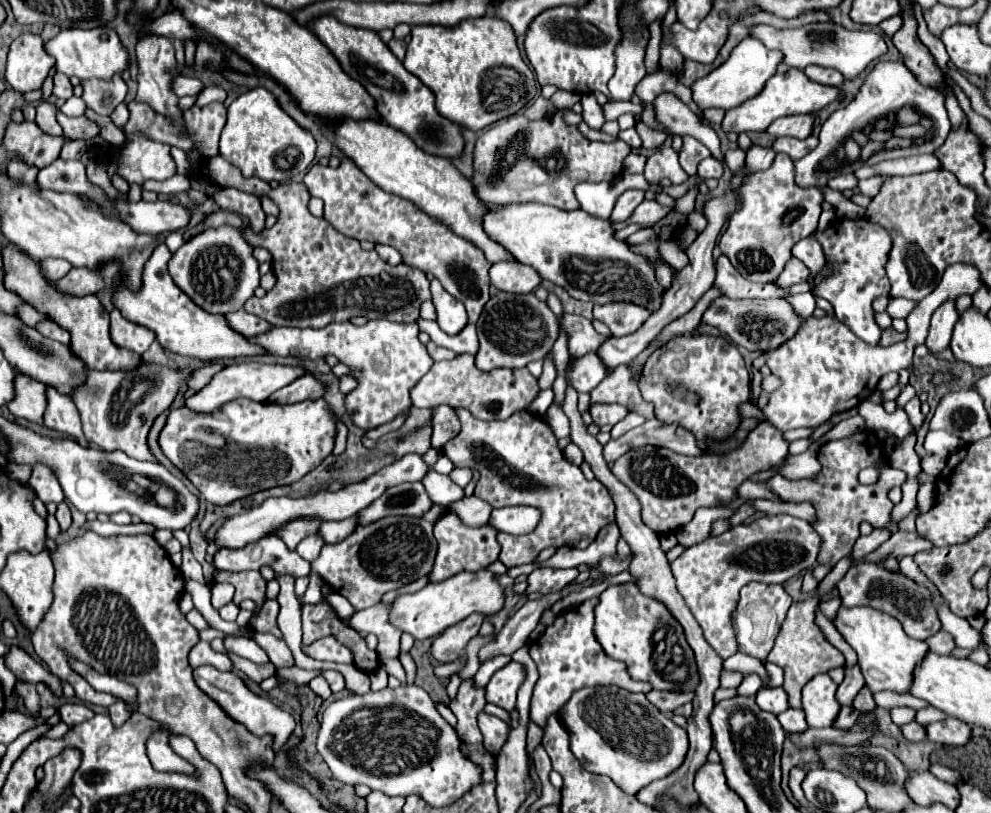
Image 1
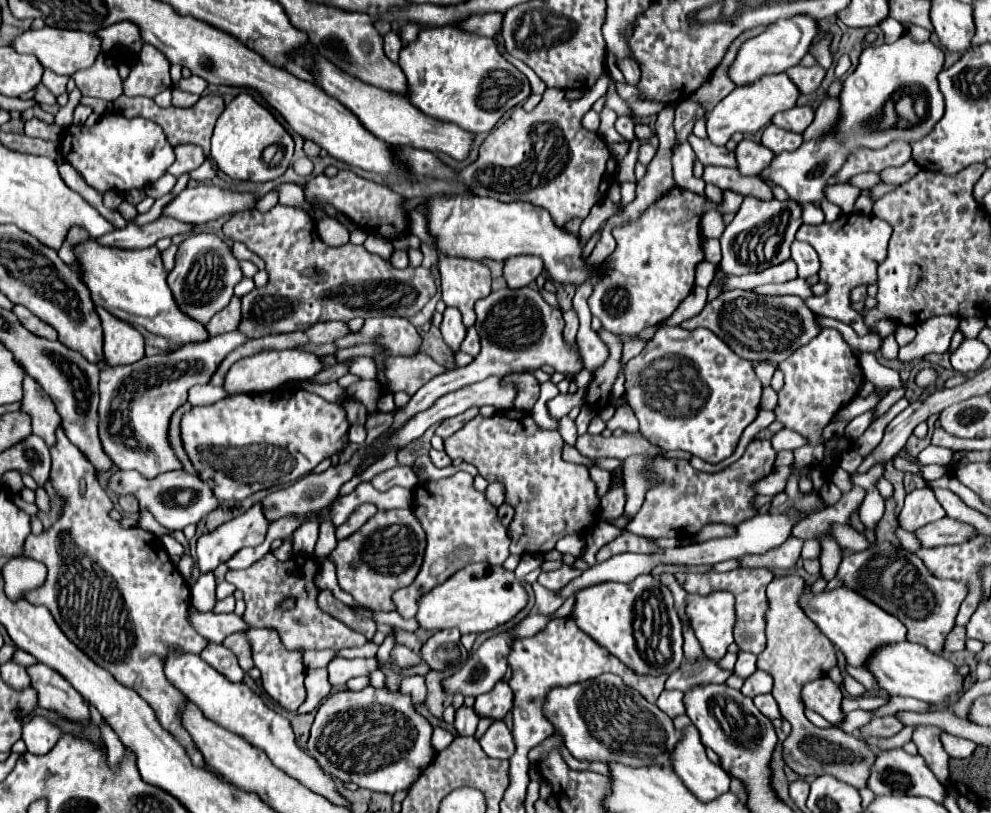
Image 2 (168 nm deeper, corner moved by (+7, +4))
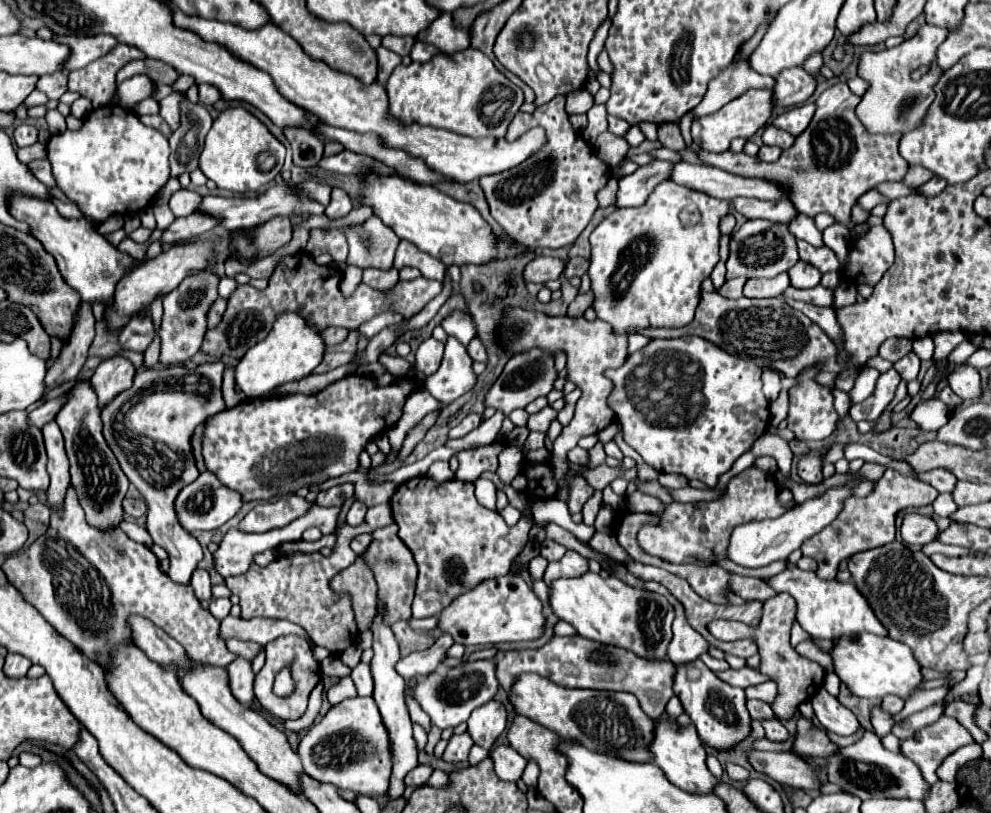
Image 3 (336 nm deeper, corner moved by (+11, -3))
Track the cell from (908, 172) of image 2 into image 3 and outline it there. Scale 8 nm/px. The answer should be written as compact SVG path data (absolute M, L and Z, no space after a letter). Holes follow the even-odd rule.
M915 165L915 167L909 167L903 183L905 183L907 187L919 187L919 185L927 183L931 177L933 177L933 173L929 173L927 169L921 169L919 165Z

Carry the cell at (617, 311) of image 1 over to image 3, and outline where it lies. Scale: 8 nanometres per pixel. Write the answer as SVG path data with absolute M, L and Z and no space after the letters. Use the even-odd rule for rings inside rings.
M663 181L641 207L615 209L591 233L589 277L595 295L593 309L597 319L611 325L613 333L629 333L629 329L669 327L679 329L693 321L699 301L699 289L705 277L719 261L719 219L729 213L729 201L709 197L707 193L687 189L673 181Z

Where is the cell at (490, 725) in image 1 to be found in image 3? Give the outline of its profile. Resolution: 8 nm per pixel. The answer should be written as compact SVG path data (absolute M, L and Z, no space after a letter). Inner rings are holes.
M495 745L489 753L495 765L495 773L503 781L517 781L527 765L527 761L509 745Z

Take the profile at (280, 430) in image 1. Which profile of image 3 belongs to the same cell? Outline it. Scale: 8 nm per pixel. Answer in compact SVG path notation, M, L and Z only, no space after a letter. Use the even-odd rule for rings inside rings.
M353 373L313 395L295 393L287 397L245 399L233 409L225 409L207 419L201 437L205 467L207 471L215 473L225 487L237 491L243 501L275 499L295 493L299 487L319 485L331 477L355 471L359 467L359 453L365 449L367 441L391 429L399 421L403 413L403 403L413 389L415 383L409 379L379 387L373 377L361 377Z

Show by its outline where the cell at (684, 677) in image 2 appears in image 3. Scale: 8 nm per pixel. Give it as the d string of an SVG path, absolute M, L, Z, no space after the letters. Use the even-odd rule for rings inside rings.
M743 667L739 671L735 669L727 669L727 671L717 671L715 673L721 681L733 685L733 687L749 687L749 685L757 685L757 683L763 683L767 681L765 677L761 677L761 673L757 673L757 669L749 669L749 667Z

